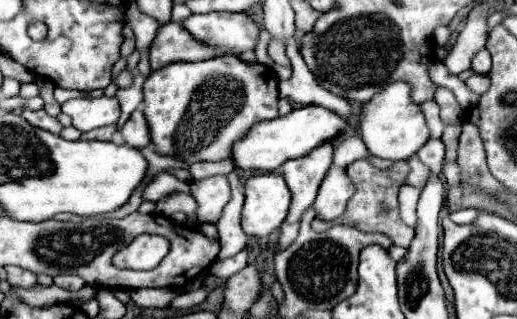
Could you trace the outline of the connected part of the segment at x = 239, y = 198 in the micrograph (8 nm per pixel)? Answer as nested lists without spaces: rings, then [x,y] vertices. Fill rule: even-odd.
[[[230,173],[228,180],[232,188],[232,197],[229,204],[223,210],[221,220],[217,222],[217,230],[219,230],[219,242],[221,242],[221,252],[217,256],[217,260],[235,256],[237,252],[241,252],[247,246],[247,236],[241,232],[241,206],[243,206],[243,190],[241,190],[241,182],[236,173]]]

